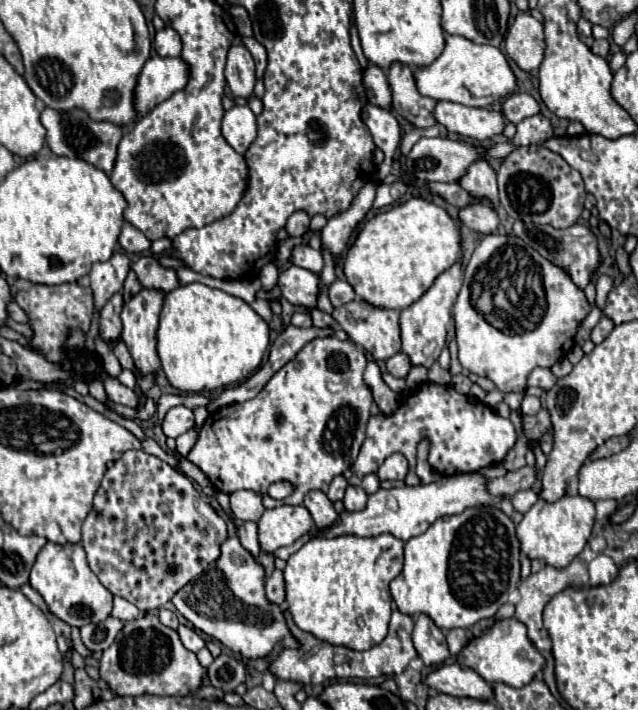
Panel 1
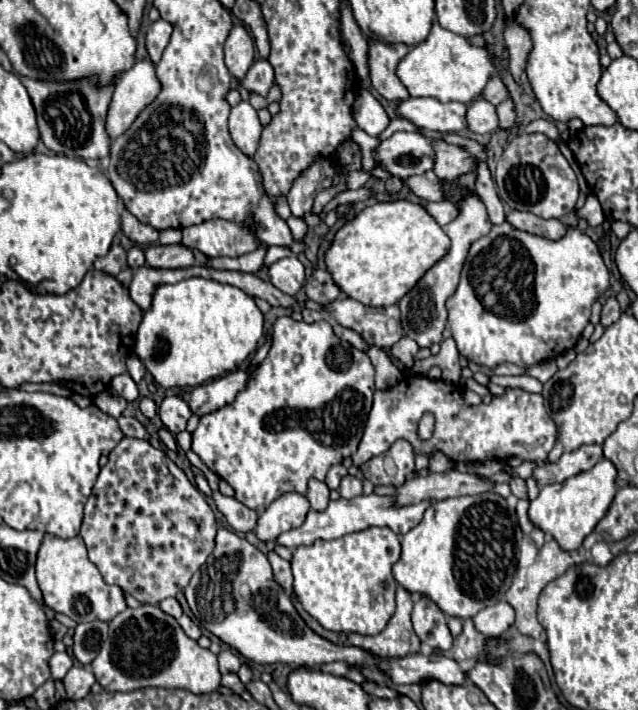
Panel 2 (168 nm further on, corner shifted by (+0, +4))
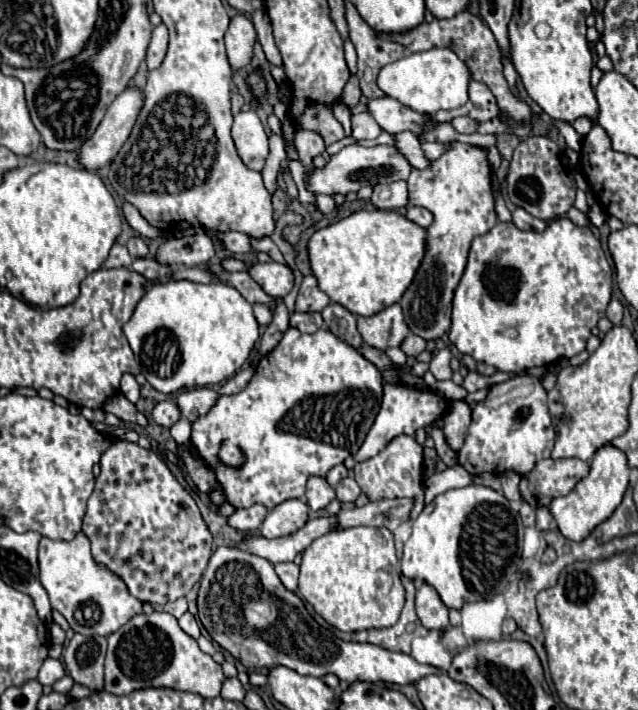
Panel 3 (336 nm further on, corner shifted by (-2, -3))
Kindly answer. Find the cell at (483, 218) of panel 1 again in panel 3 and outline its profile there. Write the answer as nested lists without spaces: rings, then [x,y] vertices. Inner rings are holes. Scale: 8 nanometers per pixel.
[[[407,208],[405,216],[423,228],[427,228],[433,222],[433,214],[427,208]]]

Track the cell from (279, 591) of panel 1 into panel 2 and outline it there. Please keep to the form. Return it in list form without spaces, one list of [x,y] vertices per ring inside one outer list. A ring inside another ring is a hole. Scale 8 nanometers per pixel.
[[[269,551],[267,557],[269,557],[269,563],[271,563],[271,567],[273,567],[273,575],[275,575],[277,583],[283,585],[283,589],[291,595],[291,593],[293,593],[293,575],[291,575],[291,565],[289,565],[289,561],[281,559],[275,551]]]

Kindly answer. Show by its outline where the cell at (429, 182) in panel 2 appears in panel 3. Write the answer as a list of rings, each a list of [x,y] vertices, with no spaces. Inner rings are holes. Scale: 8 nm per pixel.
[[[453,142],[451,150],[439,160],[425,170],[413,170],[407,180],[409,206],[423,206],[435,216],[433,224],[427,228],[425,260],[399,302],[407,328],[425,342],[439,340],[451,328],[453,292],[465,272],[471,242],[497,224],[489,174],[491,170],[483,148]]]

